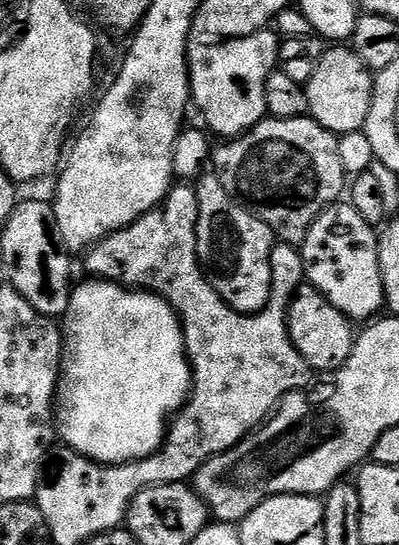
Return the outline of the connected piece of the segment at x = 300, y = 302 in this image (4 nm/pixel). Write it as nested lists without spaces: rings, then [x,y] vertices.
[[[307,283],[301,285],[288,305],[288,334],[309,370],[316,372],[317,369],[320,375],[341,369],[346,359],[350,359],[357,339],[353,322],[342,315],[342,311],[338,311],[338,307],[334,307],[334,303],[330,303],[330,299],[322,295],[322,291]]]

